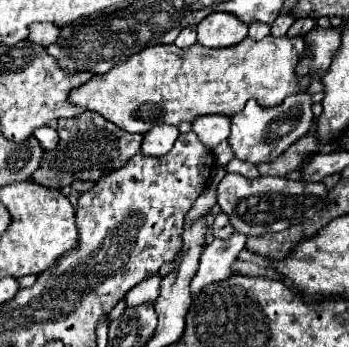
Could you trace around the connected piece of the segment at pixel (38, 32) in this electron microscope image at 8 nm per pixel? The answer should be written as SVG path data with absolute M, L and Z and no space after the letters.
M33 23L29 27L29 39L41 45L51 45L53 41L57 41L61 27L51 25L51 23Z

